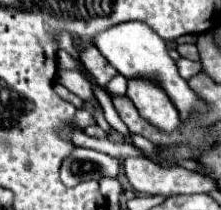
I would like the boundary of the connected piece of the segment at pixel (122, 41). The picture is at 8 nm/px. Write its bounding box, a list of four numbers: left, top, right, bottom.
[93,21,205,119]

